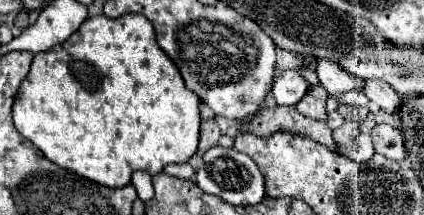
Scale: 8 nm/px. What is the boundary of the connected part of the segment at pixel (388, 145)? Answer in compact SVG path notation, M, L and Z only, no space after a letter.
M376 125L372 129L372 143L374 143L374 151L382 153L388 159L400 161L406 157L404 151L404 139L402 139L402 131L392 127L392 125Z

